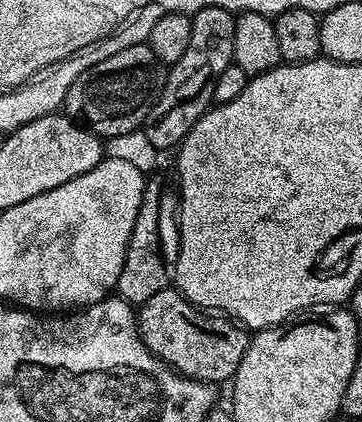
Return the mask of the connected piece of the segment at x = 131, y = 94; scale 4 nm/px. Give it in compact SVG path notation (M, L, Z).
M129 46L121 50L121 54L113 54L113 58L105 58L105 62L97 62L97 66L85 70L85 74L69 86L62 111L100 138L127 136L146 121L161 94L164 79L165 66L150 46Z

